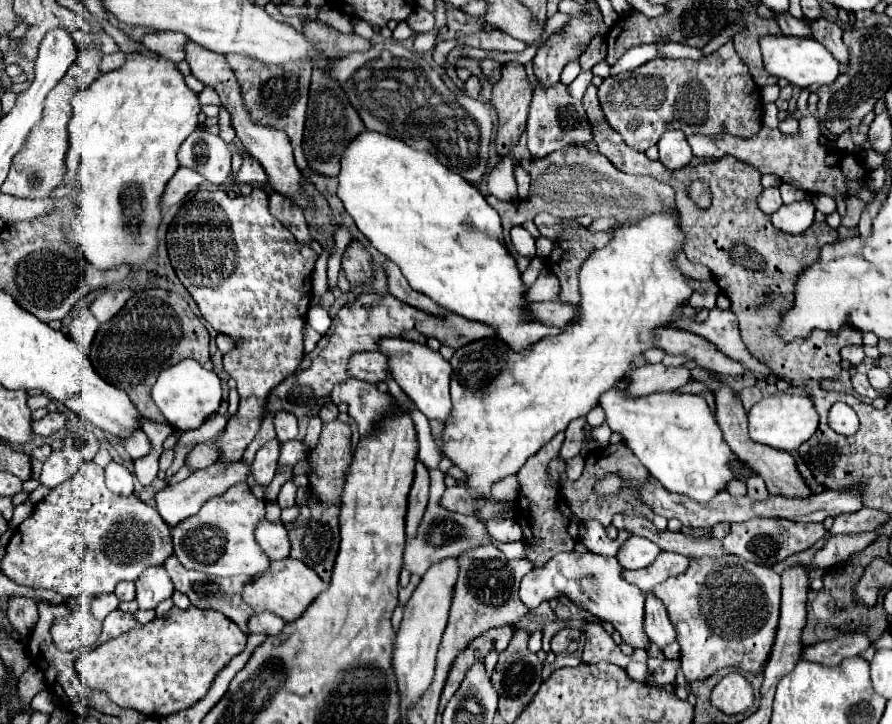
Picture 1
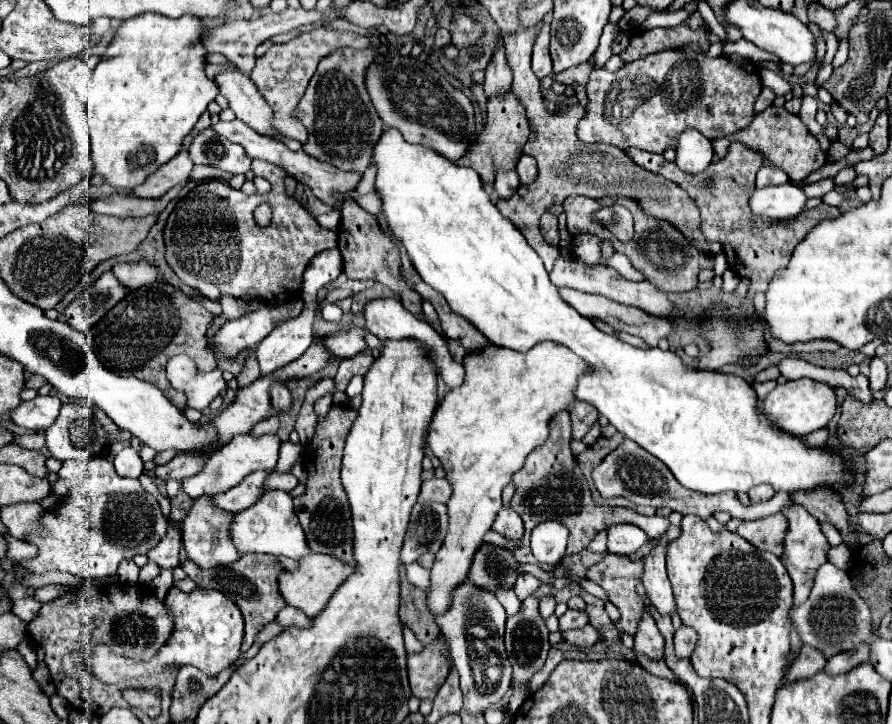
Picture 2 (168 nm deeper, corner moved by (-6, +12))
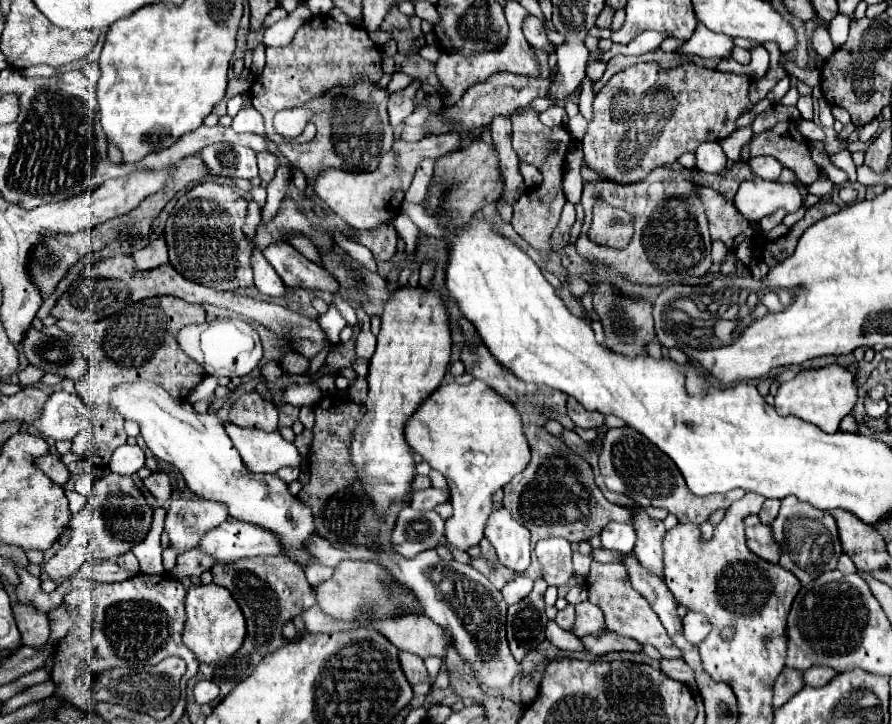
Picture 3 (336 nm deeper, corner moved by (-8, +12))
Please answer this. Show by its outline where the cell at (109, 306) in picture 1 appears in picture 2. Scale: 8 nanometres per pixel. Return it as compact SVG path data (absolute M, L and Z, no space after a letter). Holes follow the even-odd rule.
M140 260L140 262L126 262L126 264L116 264L112 268L112 272L116 274L116 278L126 284L130 290L136 290L144 284L152 284L158 280L160 272L154 264Z

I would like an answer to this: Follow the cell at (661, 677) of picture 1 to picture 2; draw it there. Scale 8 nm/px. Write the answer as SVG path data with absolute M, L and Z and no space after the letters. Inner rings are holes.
M682 624L682 626L676 630L676 634L674 634L676 656L680 656L680 658L688 658L688 656L692 654L692 650L694 650L696 642L698 642L698 634L694 632L694 628Z

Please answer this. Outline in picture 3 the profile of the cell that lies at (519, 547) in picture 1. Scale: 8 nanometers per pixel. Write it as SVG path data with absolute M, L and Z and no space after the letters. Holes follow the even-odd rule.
M472 380L464 386L456 382L442 384L434 392L434 396L428 396L428 400L420 406L420 412L416 412L412 420L408 420L406 440L434 470L442 472L448 480L450 504L454 512L446 520L446 542L462 552L478 546L484 538L484 526L494 512L494 492L502 490L530 462L530 446L524 436L522 416L516 406L482 380Z

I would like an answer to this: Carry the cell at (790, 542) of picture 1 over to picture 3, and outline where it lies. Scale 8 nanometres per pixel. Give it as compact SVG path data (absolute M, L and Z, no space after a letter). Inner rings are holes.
M766 524L746 528L746 544L754 554L768 562L778 562L780 558L780 546L774 540L772 528Z

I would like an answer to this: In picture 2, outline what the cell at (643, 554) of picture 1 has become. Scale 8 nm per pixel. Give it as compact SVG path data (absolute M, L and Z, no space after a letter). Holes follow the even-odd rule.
M614 524L606 532L610 554L632 554L650 540L646 532L642 532L634 524Z

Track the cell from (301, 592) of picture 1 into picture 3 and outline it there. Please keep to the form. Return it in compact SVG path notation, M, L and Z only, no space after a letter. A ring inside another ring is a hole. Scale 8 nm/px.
M344 560L334 568L334 574L330 580L320 582L314 590L316 596L316 604L322 608L324 614L336 618L336 620L354 620L364 608L372 608L372 612L376 614L376 618L382 616L398 616L398 614L408 614L408 612L422 612L420 604L414 600L412 592L408 592L408 588L404 588L402 584L390 586L390 590L394 592L392 598L388 598L388 584L390 578L386 576L386 572L374 564L374 562L364 562L364 560Z

